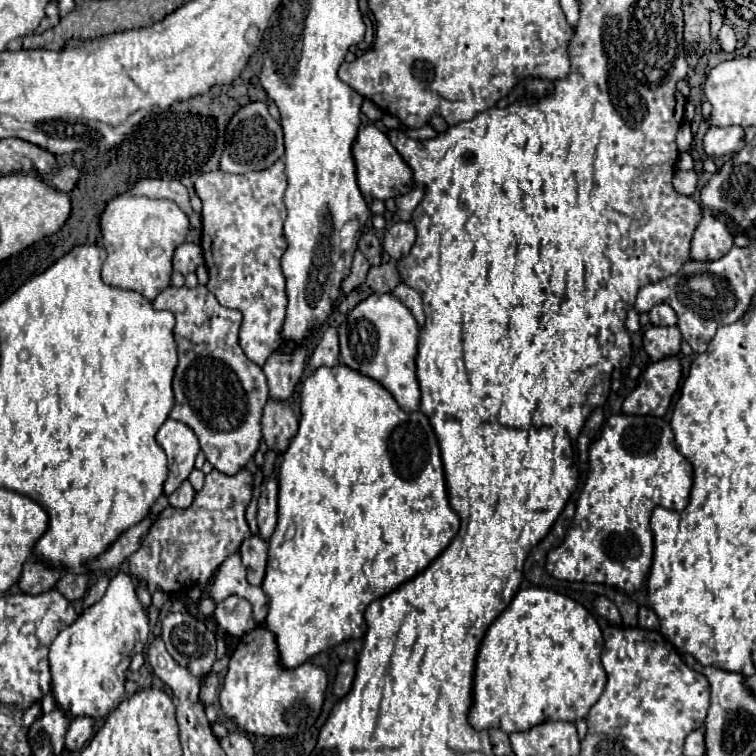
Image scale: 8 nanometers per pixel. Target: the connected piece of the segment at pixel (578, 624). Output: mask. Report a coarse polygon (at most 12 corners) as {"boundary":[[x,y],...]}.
{"boundary":[[521,590],[477,654],[469,722],[577,722],[607,674],[597,620]]}

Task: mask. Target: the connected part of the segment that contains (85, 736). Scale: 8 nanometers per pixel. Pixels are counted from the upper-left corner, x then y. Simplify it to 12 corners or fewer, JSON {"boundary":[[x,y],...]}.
{"boundary":[[75,718],[65,734],[65,748],[79,752],[91,740],[95,720]]}

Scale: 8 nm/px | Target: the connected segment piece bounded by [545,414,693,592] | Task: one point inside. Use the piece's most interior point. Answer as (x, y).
(634, 467)

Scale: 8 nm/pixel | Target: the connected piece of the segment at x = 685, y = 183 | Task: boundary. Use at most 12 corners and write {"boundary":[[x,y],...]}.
{"boundary":[[676,170],[672,185],[679,194],[691,196],[697,190],[693,170]]}

